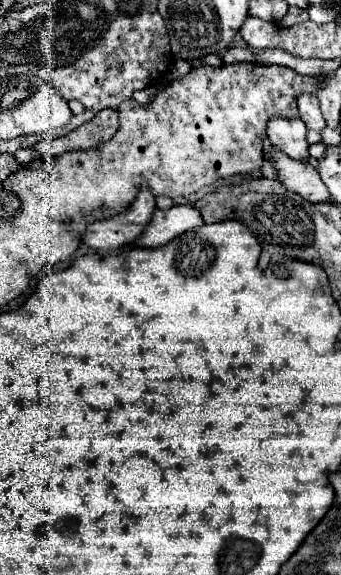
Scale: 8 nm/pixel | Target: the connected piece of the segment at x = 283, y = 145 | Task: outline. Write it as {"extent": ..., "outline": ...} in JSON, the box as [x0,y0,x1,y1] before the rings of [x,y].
{"extent":[267,117,309,161],"outline":[[[275,117],[269,121],[267,125],[267,137],[271,141],[273,147],[277,147],[279,151],[283,151],[285,155],[289,155],[291,159],[309,161],[309,143],[305,139],[307,127],[301,119],[281,119]]]}

